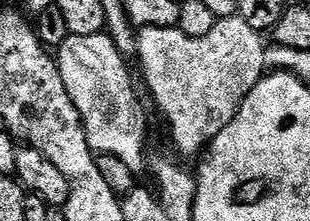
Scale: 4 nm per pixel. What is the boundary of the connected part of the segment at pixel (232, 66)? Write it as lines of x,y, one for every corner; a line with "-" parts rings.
237,16
221,18
200,39
192,39
176,27
140,29
137,35
137,64
142,64
146,85
174,132
174,143
184,156
197,158
232,123
252,87
267,72
263,34

